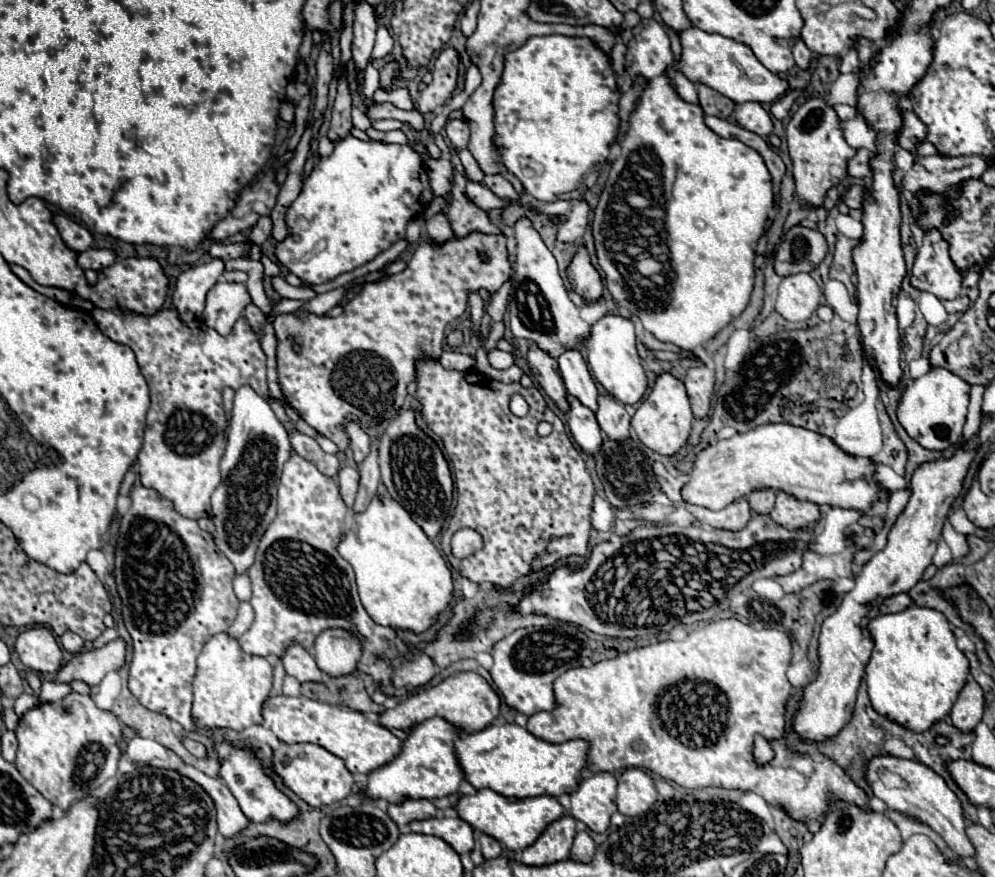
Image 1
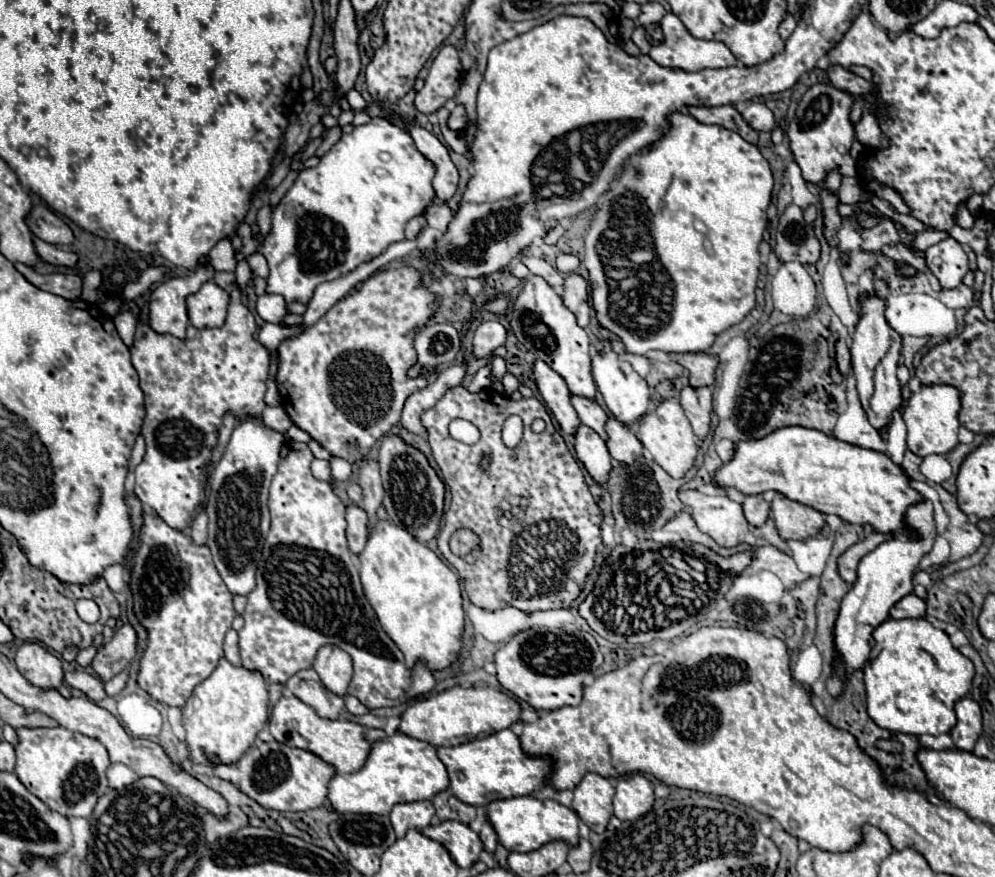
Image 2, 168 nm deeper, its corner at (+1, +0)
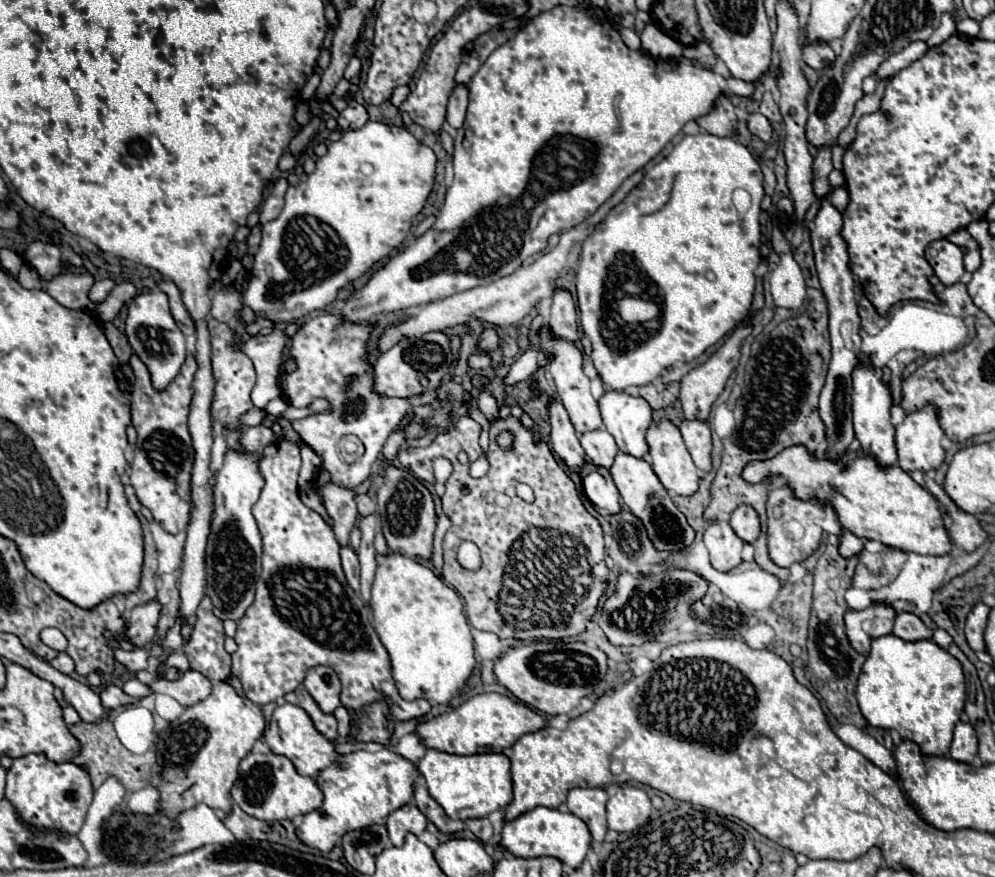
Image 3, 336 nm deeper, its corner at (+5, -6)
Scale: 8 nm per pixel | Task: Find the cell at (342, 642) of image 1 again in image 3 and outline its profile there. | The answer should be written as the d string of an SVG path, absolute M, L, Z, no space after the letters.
M325 666L311 668L305 676L303 686L325 714L333 714L333 710L341 706L339 702L341 682L331 668L325 668Z

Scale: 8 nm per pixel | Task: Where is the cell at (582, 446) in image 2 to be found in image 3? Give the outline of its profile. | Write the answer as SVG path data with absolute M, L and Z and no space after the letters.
M585 462L579 474L581 474L587 498L601 512L601 516L613 516L621 512L623 506L619 502L619 492L617 492L617 486L613 484L609 470L589 468L589 462Z

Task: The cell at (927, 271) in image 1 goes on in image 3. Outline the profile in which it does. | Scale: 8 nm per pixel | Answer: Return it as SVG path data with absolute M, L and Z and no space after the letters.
M949 240L931 242L925 250L925 258L931 264L931 268L935 270L935 276L945 286L951 286L951 284L959 282L961 276L965 274L963 252L961 252L959 246L951 244Z

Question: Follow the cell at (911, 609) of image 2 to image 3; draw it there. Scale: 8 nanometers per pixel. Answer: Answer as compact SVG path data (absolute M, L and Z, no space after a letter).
M901 612L895 616L895 628L893 634L907 642L919 642L919 640L931 640L933 630L929 630L915 614Z

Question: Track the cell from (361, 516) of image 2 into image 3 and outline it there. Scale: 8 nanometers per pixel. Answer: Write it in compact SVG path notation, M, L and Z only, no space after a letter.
M351 548L341 550L341 566L343 566L349 586L359 594L359 560Z

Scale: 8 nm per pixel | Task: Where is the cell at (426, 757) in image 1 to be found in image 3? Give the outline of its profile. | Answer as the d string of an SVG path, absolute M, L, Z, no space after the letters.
M389 748L375 752L359 750L341 756L333 766L313 778L325 800L319 810L313 810L297 820L295 830L299 840L309 848L331 852L343 834L373 824L385 824L389 812L411 802L413 776L419 776L417 766Z

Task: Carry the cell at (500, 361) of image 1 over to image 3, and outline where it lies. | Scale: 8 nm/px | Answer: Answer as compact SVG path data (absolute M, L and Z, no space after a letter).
M481 390L481 396L479 396L477 404L479 404L479 410L485 414L485 418L489 422L495 422L499 418L499 410L497 410L495 398L489 394L489 390Z

